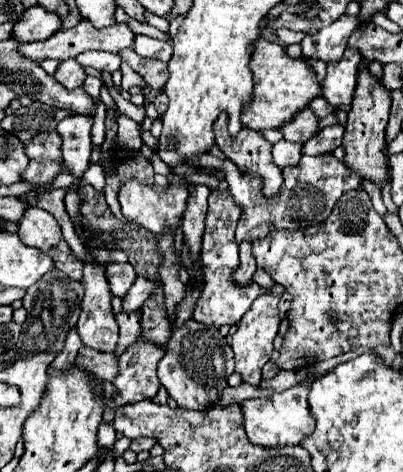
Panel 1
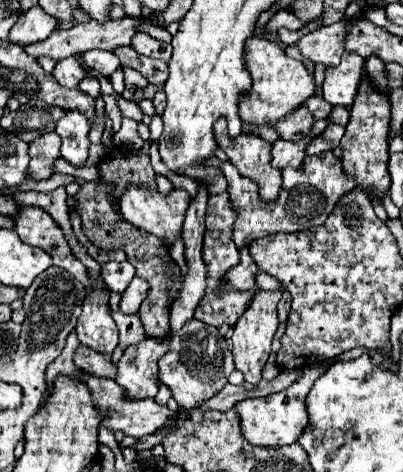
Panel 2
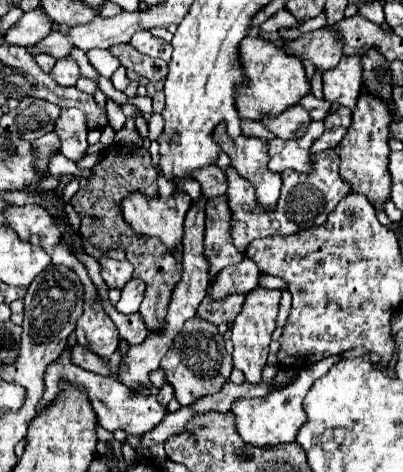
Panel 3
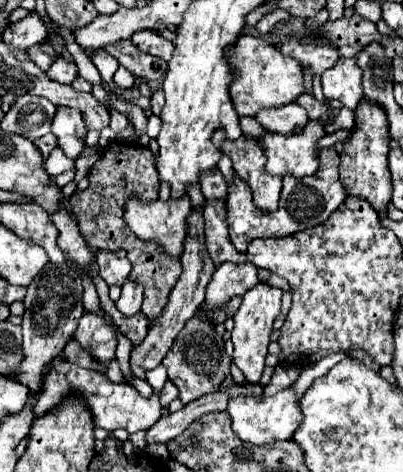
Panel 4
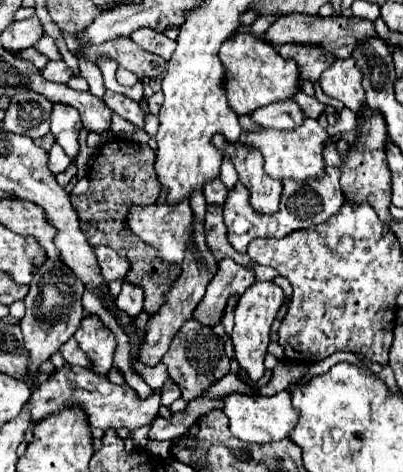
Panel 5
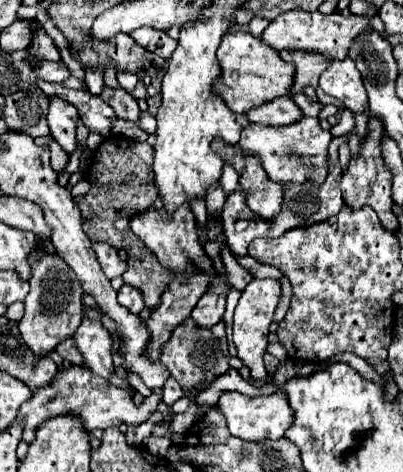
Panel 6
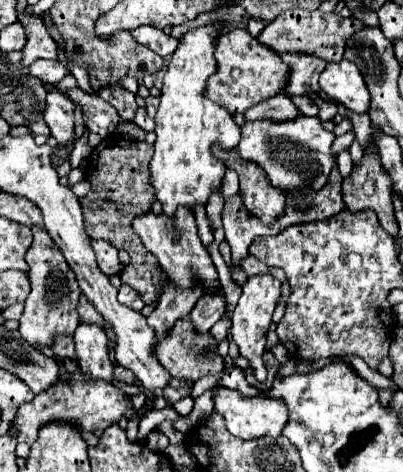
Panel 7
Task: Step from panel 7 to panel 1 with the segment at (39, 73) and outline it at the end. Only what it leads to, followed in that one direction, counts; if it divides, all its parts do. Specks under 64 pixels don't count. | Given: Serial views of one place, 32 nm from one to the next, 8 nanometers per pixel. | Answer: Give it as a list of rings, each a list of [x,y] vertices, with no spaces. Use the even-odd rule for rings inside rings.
[[[72,58],[72,60],[64,60],[56,72],[56,80],[66,86],[68,90],[80,88],[86,80],[86,72],[82,70],[82,66]]]

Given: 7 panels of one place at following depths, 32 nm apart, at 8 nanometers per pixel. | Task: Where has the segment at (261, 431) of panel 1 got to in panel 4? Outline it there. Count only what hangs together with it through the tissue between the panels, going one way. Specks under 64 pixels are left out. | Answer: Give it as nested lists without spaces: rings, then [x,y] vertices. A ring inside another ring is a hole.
[[[338,352],[338,354],[322,358],[316,364],[306,366],[300,372],[298,380],[290,388],[286,388],[286,390],[282,390],[274,396],[258,396],[258,398],[256,396],[254,398],[252,396],[250,398],[238,396],[236,400],[232,400],[232,404],[228,404],[228,414],[232,416],[232,430],[240,436],[240,440],[244,440],[248,444],[256,444],[256,446],[274,444],[274,442],[282,442],[282,440],[292,440],[296,428],[304,420],[304,414],[300,410],[300,398],[304,396],[304,392],[308,390],[308,386],[312,386],[312,382],[316,378],[324,376],[334,364],[338,364],[344,358],[348,358],[348,356],[344,352]]]

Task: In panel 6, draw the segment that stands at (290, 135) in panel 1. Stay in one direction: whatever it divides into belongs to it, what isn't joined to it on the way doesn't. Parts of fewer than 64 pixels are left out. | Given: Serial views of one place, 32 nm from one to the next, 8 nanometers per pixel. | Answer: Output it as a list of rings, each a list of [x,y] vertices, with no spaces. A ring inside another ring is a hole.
[[[284,96],[280,100],[272,100],[268,104],[262,104],[260,108],[252,108],[248,112],[250,122],[266,124],[266,126],[290,126],[296,124],[302,118],[302,110],[294,104],[290,96]]]

